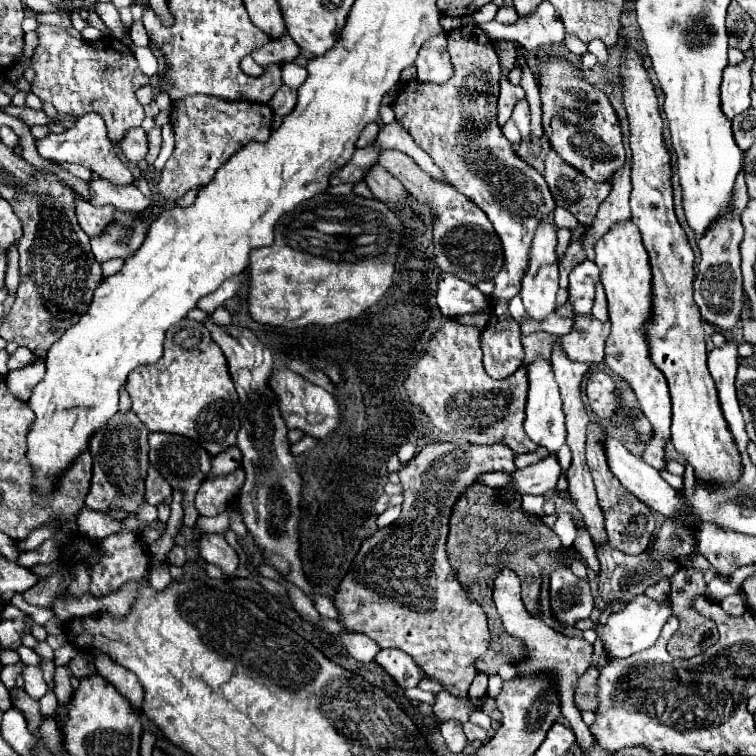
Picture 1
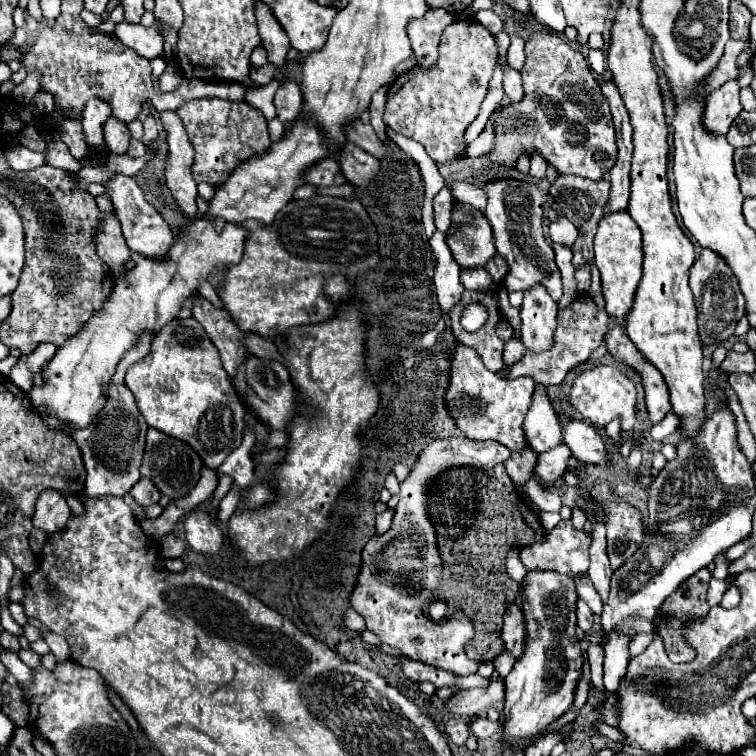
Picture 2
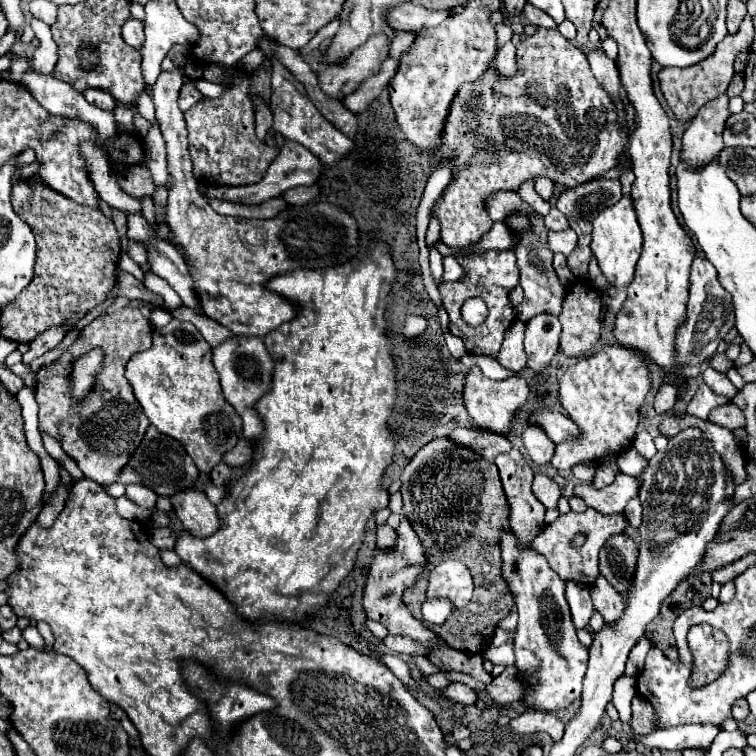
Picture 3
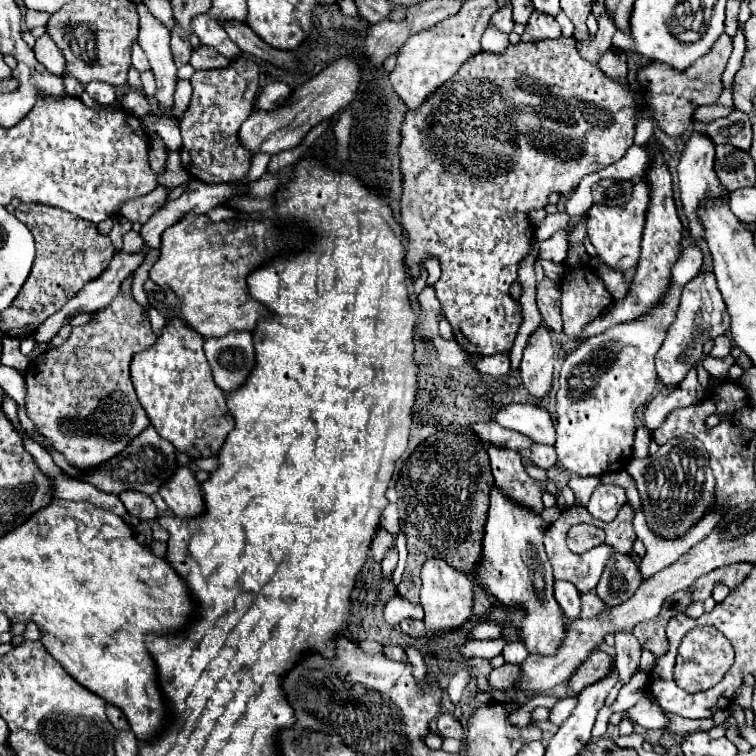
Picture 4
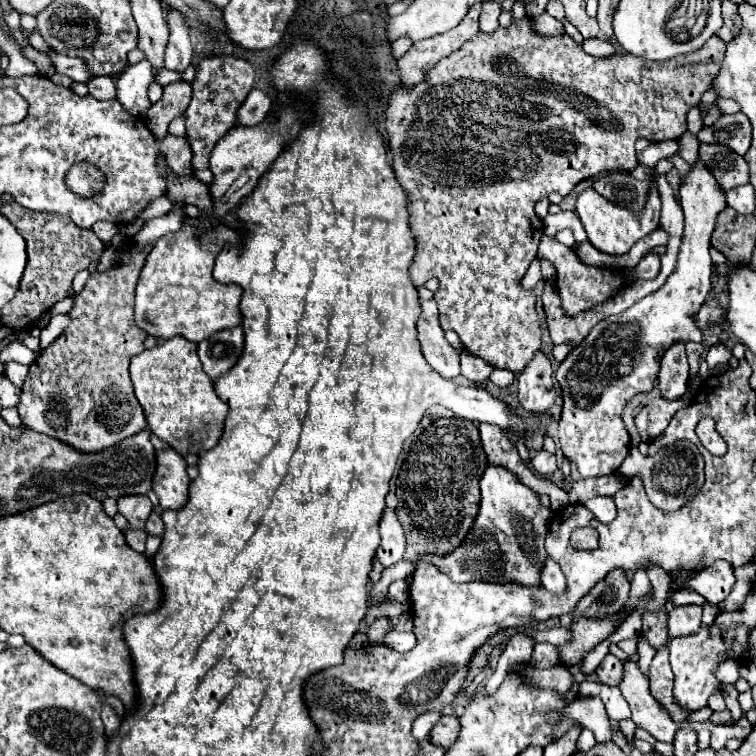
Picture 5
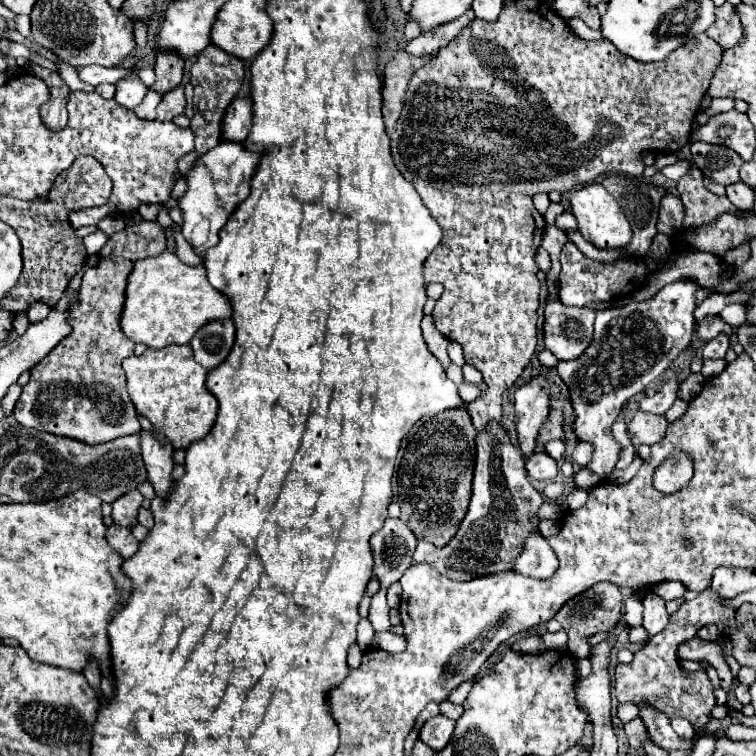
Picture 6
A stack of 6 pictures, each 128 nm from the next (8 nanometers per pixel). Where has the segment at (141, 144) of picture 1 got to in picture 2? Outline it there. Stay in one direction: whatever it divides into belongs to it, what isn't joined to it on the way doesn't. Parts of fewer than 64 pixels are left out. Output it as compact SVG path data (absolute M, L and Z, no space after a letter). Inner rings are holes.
M110 116L104 124L104 140L112 154L126 154L130 144L130 130L124 122Z

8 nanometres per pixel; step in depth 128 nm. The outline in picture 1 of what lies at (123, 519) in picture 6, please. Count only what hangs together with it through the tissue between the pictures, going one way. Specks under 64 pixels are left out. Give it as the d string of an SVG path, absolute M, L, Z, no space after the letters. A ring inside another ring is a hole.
M150 466L146 478L146 502L158 506L170 496L172 496L172 486L164 480L164 476L160 476L160 472L156 472L156 468Z

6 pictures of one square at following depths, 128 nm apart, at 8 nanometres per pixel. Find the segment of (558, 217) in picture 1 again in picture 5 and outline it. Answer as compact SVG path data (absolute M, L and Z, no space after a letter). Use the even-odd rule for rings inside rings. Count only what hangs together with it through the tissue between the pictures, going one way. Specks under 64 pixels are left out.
M542 236L540 240L540 248L538 248L538 258L544 258L546 260L546 248L548 250L548 260L554 264L558 276L556 276L556 288L558 288L558 294L560 294L560 300L562 300L562 308L568 316L576 316L580 312L586 312L606 300L612 298L612 292L622 288L622 278L608 270L608 268L594 268L594 266L588 266L584 264L576 252L564 244L560 244L558 240L550 238L550 236Z

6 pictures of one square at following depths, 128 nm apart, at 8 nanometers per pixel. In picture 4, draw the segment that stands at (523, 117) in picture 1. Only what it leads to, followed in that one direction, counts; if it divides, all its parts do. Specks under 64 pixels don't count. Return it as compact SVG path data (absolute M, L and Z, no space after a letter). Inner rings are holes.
M492 24L488 26L488 30L482 36L482 50L486 50L486 52L496 52L496 54L506 52L508 44L510 44L508 36L502 34L498 28L494 28Z

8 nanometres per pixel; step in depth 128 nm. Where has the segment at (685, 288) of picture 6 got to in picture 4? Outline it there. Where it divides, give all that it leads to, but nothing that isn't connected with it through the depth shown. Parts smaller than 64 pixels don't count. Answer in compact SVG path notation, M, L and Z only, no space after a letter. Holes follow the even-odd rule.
M694 130L692 136L688 138L680 162L678 162L678 180L680 180L680 196L682 196L682 204L684 204L684 212L690 220L690 236L700 240L702 238L702 228L700 228L700 220L696 216L696 208L700 206L702 200L710 198L710 196L718 196L722 192L720 188L720 180L716 178L714 172L714 154L716 154L716 144L712 144L712 140L708 140L708 136L702 136L704 132ZM686 248L682 256L678 258L676 266L672 268L672 286L664 300L644 318L630 322L630 324L618 324L608 328L604 334L584 340L576 352L572 352L560 370L560 388L556 394L556 452L558 452L558 464L566 468L572 474L578 476L602 476L610 472L622 470L628 460L632 458L632 442L634 442L634 414L636 408L640 408L654 392L656 388L656 370L654 370L654 356L658 348L662 346L662 340L666 336L666 330L670 322L676 316L676 308L680 304L680 290L686 282L690 282L702 268L702 252L698 248Z

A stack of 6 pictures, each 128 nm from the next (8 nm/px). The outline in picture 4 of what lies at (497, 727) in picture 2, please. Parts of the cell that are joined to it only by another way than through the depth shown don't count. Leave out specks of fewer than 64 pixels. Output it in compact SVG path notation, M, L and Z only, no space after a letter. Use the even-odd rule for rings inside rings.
M566 698L566 700L558 700L556 702L556 706L552 708L552 712L550 712L550 722L554 724L554 726L560 726L570 714L572 714L572 710L574 710L574 706L576 706L576 698Z

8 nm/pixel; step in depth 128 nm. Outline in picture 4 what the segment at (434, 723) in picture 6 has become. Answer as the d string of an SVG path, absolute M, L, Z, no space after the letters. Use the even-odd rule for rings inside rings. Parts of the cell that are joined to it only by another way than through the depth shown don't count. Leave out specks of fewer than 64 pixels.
M440 714L436 724L442 738L464 738L464 726L452 714Z

